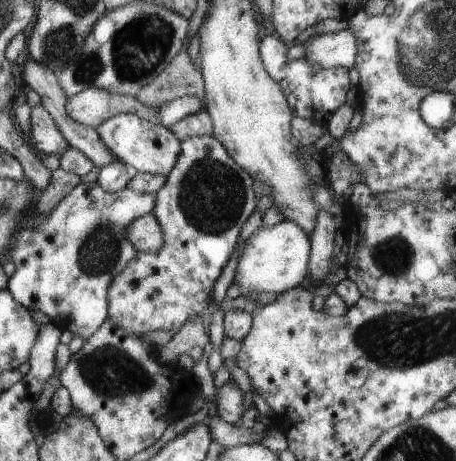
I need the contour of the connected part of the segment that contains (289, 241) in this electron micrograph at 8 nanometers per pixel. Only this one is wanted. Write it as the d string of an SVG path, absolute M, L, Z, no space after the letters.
M285 219L273 226L262 225L249 236L243 254L237 261L231 283L239 285L241 294L275 292L299 286L309 272L310 237L295 221Z

